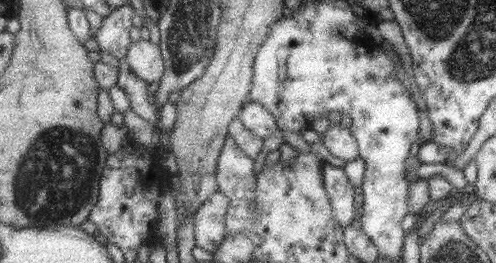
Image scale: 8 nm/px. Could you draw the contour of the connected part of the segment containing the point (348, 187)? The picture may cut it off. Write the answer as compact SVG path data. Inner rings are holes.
M331 164L324 165L325 185L329 199L336 213L336 220L347 228L358 217L355 196L360 192L350 182L344 168L335 168Z

